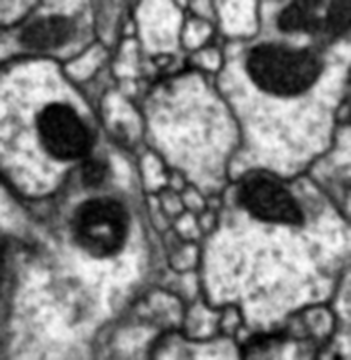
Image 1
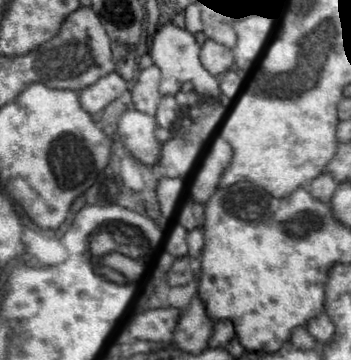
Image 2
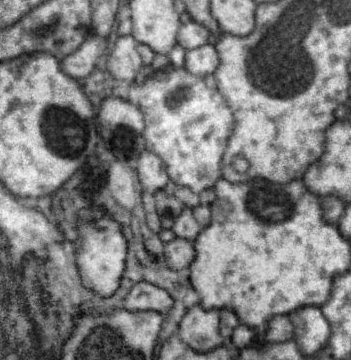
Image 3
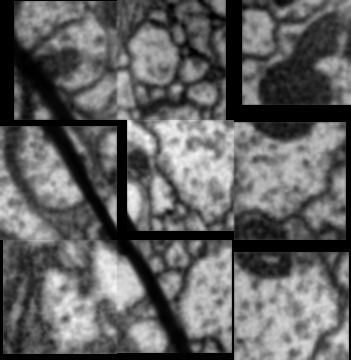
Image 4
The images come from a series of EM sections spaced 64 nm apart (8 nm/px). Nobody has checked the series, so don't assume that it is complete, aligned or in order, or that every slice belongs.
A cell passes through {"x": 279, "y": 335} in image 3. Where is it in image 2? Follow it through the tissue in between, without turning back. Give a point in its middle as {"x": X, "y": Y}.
{"x": 300, "y": 339}

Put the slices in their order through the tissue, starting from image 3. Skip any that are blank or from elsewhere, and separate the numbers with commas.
3, 4, 1, 2

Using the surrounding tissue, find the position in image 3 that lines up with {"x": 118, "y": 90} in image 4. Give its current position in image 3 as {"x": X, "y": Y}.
{"x": 123, "y": 57}

